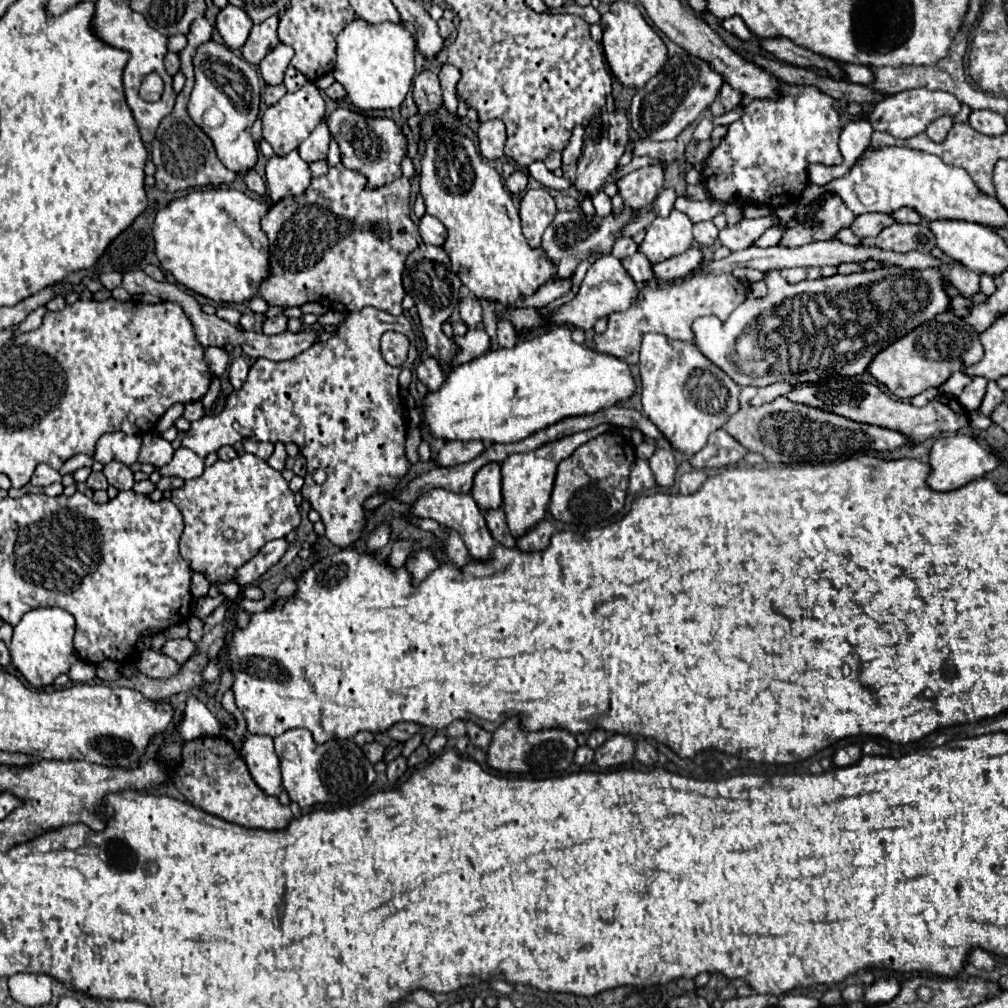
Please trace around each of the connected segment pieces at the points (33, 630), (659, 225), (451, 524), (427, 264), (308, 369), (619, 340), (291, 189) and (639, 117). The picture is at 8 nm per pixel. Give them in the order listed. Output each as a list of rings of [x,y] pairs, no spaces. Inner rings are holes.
[[[34,608],[24,614],[24,618],[14,628],[14,636],[10,642],[12,664],[22,672],[22,676],[34,688],[50,686],[60,674],[66,674],[74,662],[78,662],[78,654],[72,646],[74,638],[74,618],[62,608]]]
[[[674,210],[666,218],[656,218],[640,244],[640,252],[652,262],[662,262],[686,252],[692,246],[692,222],[686,214]]]
[[[432,488],[432,490],[424,492],[414,502],[412,512],[418,518],[432,518],[432,520],[436,520],[442,526],[456,530],[462,536],[472,560],[490,560],[490,552],[494,552],[494,544],[496,542],[490,536],[490,530],[486,526],[484,514],[480,512],[480,508],[476,506],[476,502],[474,502],[474,498],[470,494],[454,494],[454,492],[448,492],[444,488]]]
[[[426,244],[416,248],[406,260],[404,288],[406,288],[406,294],[410,294],[416,302],[416,308],[418,308],[418,314],[420,314],[420,320],[422,320],[422,326],[424,326],[424,338],[426,338],[426,344],[428,344],[426,346],[428,354],[438,360],[444,374],[450,372],[450,368],[454,366],[452,360],[454,360],[454,352],[458,352],[458,346],[454,344],[452,338],[444,336],[442,324],[450,318],[452,310],[456,308],[456,304],[460,300],[462,282],[452,272],[446,252],[440,246],[426,246]]]
[[[364,308],[364,310],[360,310],[360,312],[352,312],[352,314],[344,320],[344,324],[340,324],[336,336],[332,336],[332,338],[326,340],[326,342],[314,344],[312,348],[308,348],[306,352],[298,354],[296,358],[290,358],[290,360],[284,360],[284,362],[274,362],[274,360],[268,360],[268,358],[258,358],[258,360],[254,362],[254,366],[250,368],[250,374],[248,374],[246,384],[244,384],[238,392],[232,392],[232,394],[226,398],[224,410],[222,410],[220,414],[204,416],[204,418],[192,422],[192,428],[186,432],[186,436],[184,436],[184,440],[182,440],[182,446],[194,450],[200,458],[206,458],[206,454],[210,454],[210,452],[218,452],[220,446],[226,446],[226,444],[232,446],[232,444],[238,442],[238,438],[240,438],[240,434],[232,428],[232,422],[234,422],[234,420],[238,420],[242,426],[252,428],[252,430],[254,430],[254,436],[252,436],[254,440],[260,440],[260,442],[292,442],[292,444],[296,444],[296,446],[300,448],[300,454],[306,458],[306,464],[308,464],[308,474],[304,476],[304,486],[302,486],[300,494],[302,494],[302,498],[304,498],[306,502],[310,502],[310,506],[320,514],[320,518],[322,518],[322,522],[324,522],[324,526],[326,526],[326,538],[328,538],[334,546],[346,548],[346,546],[350,546],[350,544],[354,544],[356,540],[362,538],[362,532],[364,532],[364,526],[366,526],[366,520],[368,520],[368,514],[370,514],[370,512],[366,512],[366,508],[364,508],[366,496],[374,496],[374,492],[392,492],[392,490],[398,486],[398,482],[400,482],[400,480],[408,474],[408,470],[410,470],[410,462],[408,462],[406,452],[404,452],[406,430],[408,430],[408,416],[406,416],[404,398],[402,398],[402,394],[400,394],[398,374],[400,374],[402,368],[412,368],[416,356],[418,356],[418,354],[416,354],[416,346],[414,346],[414,332],[412,332],[410,322],[408,322],[404,316],[396,316],[396,318],[394,318],[394,316],[390,316],[388,312],[382,312],[382,310],[376,310],[376,308]],[[386,330],[396,330],[396,332],[402,332],[402,334],[406,334],[406,336],[410,338],[412,346],[410,346],[408,360],[404,362],[404,366],[396,366],[396,368],[394,368],[394,366],[390,366],[390,364],[384,362],[384,358],[382,358],[382,354],[380,354],[380,336],[382,336]],[[316,468],[322,468],[322,470],[326,472],[326,482],[324,482],[324,484],[316,484],[316,482],[314,482],[312,474],[314,474]]]
[[[702,274],[694,276],[690,280],[684,280],[682,284],[674,284],[670,288],[642,288],[638,300],[628,308],[626,312],[616,312],[608,318],[608,330],[604,334],[596,334],[596,350],[604,354],[612,354],[618,358],[626,358],[626,354],[640,350],[640,340],[646,332],[660,332],[674,340],[690,342],[694,340],[694,334],[690,330],[690,324],[698,316],[714,314],[720,320],[726,320],[730,312],[740,306],[746,300],[746,286],[734,278],[732,274]]]
[[[296,150],[286,156],[272,156],[266,162],[266,182],[272,202],[286,196],[300,196],[310,186],[310,180],[310,168]]]
[[[682,54],[668,58],[662,72],[656,74],[652,80],[648,80],[644,88],[636,90],[628,110],[632,130],[640,138],[648,136],[650,140],[676,138],[688,124],[692,124],[700,116],[704,108],[708,108],[714,102],[722,82],[724,78],[696,56]]]

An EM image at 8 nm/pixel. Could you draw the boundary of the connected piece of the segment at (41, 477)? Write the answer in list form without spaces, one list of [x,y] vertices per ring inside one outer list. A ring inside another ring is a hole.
[[[38,464],[38,468],[34,470],[34,474],[30,478],[30,484],[44,488],[44,486],[50,486],[50,484],[60,482],[60,480],[62,480],[62,476],[54,468],[50,468],[48,464]]]

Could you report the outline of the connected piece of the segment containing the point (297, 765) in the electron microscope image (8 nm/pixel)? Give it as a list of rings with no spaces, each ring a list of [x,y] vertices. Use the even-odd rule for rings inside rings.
[[[294,728],[274,738],[274,744],[282,764],[284,790],[300,808],[346,808],[350,804],[358,804],[368,796],[370,784],[376,780],[374,766],[366,760],[362,748],[352,744],[352,740],[330,740],[326,744],[316,744],[306,728]]]

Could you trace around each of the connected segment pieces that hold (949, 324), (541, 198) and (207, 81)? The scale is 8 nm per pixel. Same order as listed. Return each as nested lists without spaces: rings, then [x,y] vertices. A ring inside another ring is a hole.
[[[950,310],[938,314],[934,320],[924,322],[914,328],[908,336],[884,348],[868,366],[868,372],[882,382],[898,398],[914,398],[928,388],[940,388],[952,372],[972,366],[972,362],[982,360],[984,348],[980,344],[980,334],[964,320],[954,316]]]
[[[526,190],[520,200],[520,218],[522,218],[522,234],[526,236],[530,246],[540,246],[542,234],[548,228],[556,214],[554,198],[544,190]]]
[[[216,40],[200,44],[192,62],[196,84],[188,102],[188,114],[210,136],[222,164],[238,174],[244,174],[246,170],[254,168],[258,156],[258,148],[250,136],[250,126],[258,118],[260,104],[260,78],[256,74],[256,68],[252,68],[250,62],[236,56],[230,48]],[[212,106],[224,114],[224,122],[218,126],[210,126],[210,122],[206,120],[206,110],[210,110]]]

